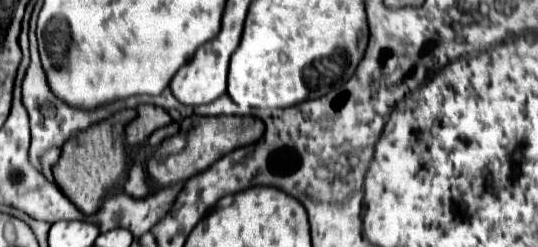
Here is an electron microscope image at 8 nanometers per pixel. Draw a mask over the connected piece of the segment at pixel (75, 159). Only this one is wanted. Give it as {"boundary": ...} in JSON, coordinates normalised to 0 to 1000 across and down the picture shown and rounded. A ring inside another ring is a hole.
{"boundary":[[[216,466],[208,482],[178,498],[175,514],[145,547],[145,563],[130,563],[130,579],[123,579],[123,595],[115,603],[112,660],[100,676],[100,717],[112,765],[126,789],[126,806],[156,870],[171,870],[186,846],[193,798],[212,765],[216,733],[234,692],[234,668],[238,668],[234,587],[219,522],[219,466]]]}

